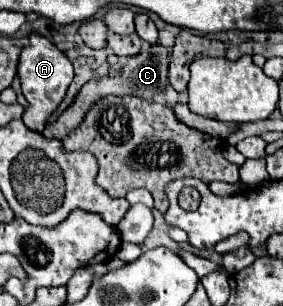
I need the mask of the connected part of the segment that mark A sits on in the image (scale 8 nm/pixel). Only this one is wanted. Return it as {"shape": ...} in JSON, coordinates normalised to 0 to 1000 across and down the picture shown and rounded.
{"shape":[[[106,108],[99,147],[71,173],[64,252],[71,252],[71,271],[78,271],[78,304],[85,304],[85,317],[106,337],[106,350],[85,363],[78,392],[113,428],[148,435],[177,382],[177,369],[205,350],[205,337],[233,310],[240,278],[254,271],[254,252],[261,252],[254,206],[247,206],[247,193],[184,134],[170,134],[148,114]]]}

